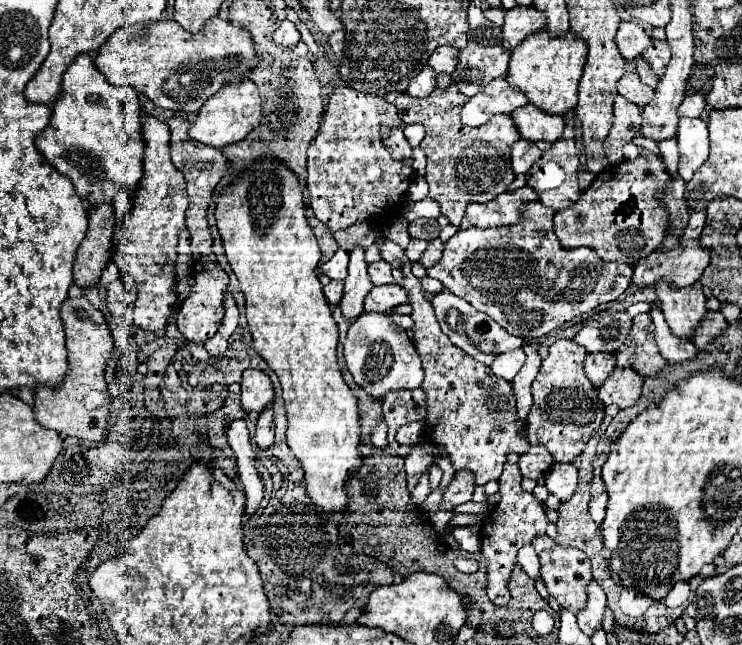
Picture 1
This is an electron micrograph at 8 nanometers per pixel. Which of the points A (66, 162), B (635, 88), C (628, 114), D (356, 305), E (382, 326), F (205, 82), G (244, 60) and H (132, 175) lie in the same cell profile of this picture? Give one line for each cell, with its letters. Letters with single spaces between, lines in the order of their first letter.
A H
B
C
D
E
F G

